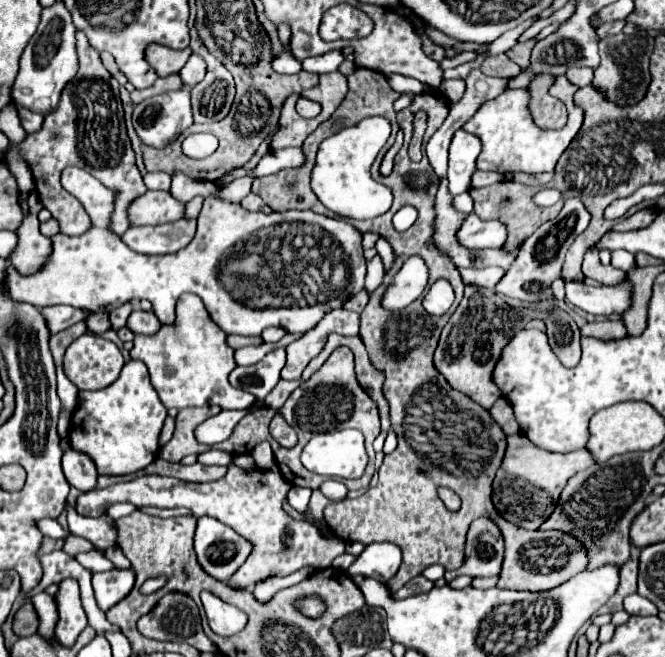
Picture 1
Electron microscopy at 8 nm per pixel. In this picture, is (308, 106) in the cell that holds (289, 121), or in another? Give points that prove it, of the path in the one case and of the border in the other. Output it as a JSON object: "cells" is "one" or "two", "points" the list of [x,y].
{"cells":"two","points":[[296,109],[298,111],[298,114],[302,116],[302,118],[310,119],[315,117]]}

